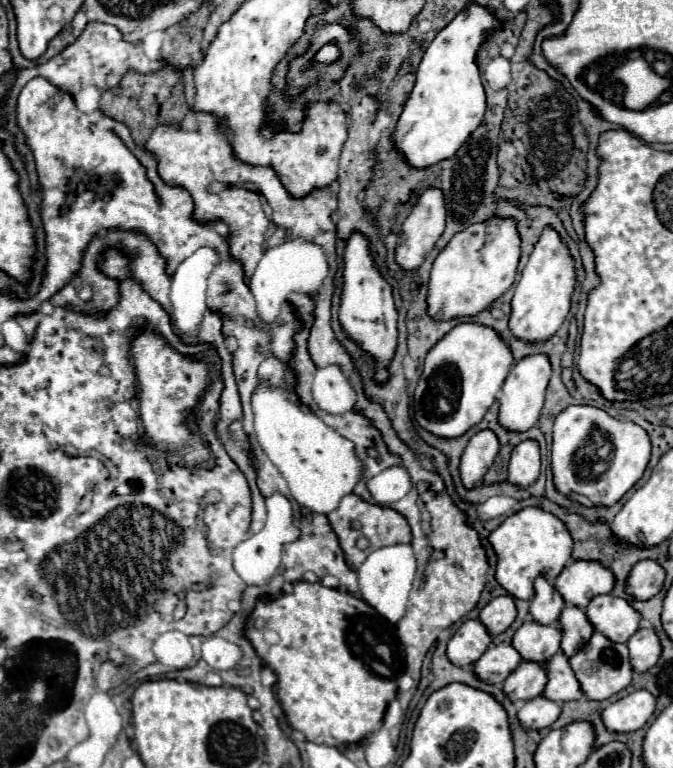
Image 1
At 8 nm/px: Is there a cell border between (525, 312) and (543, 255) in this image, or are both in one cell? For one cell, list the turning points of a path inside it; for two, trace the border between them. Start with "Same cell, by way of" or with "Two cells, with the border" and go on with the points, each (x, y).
Same cell, by way of (536, 296)

